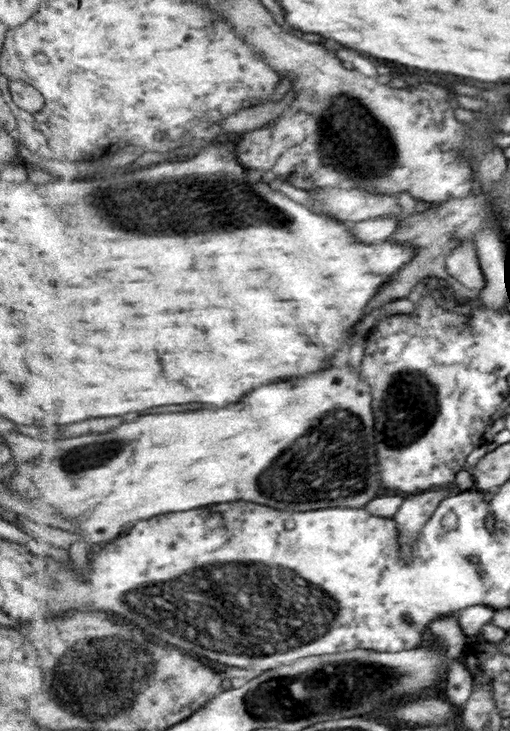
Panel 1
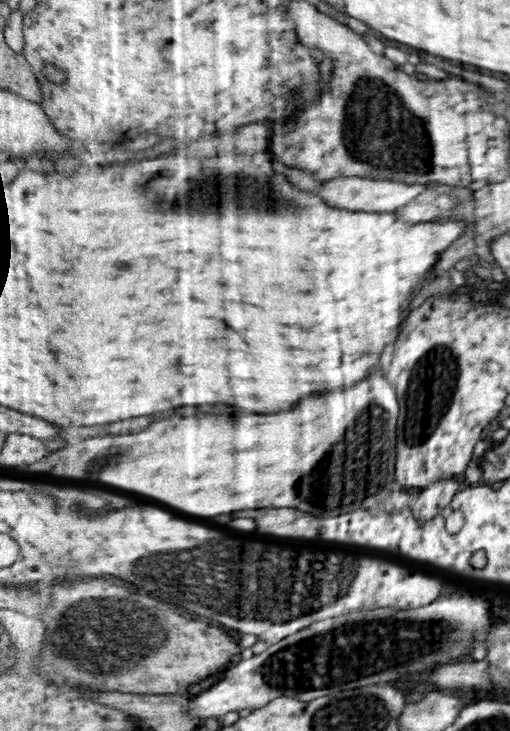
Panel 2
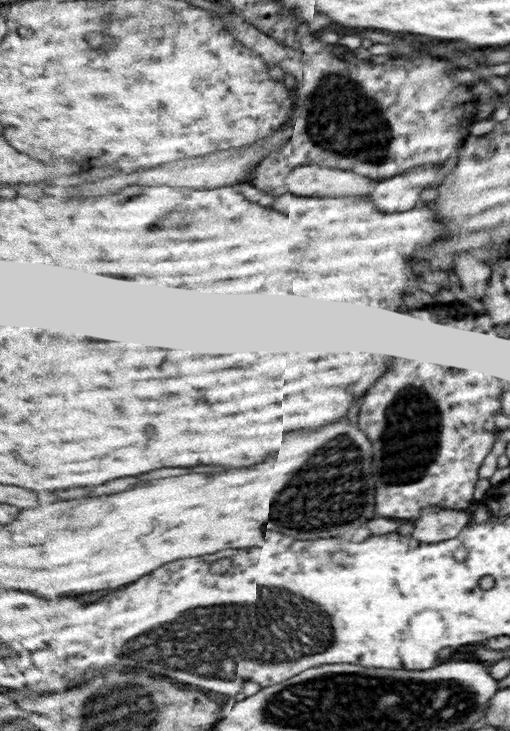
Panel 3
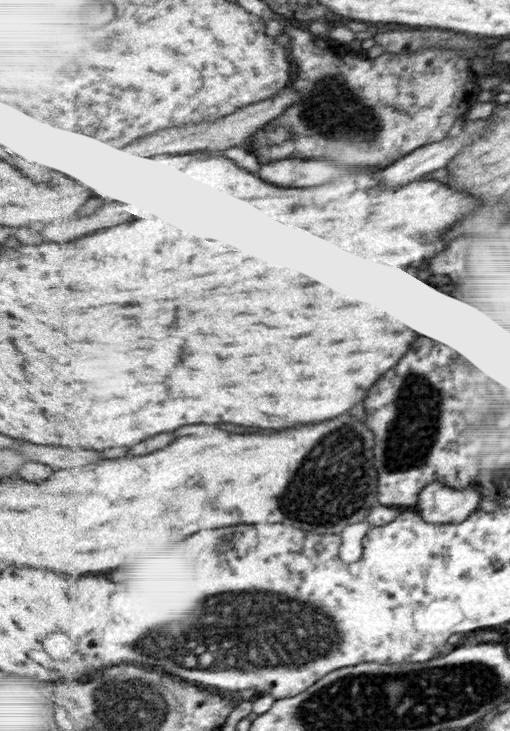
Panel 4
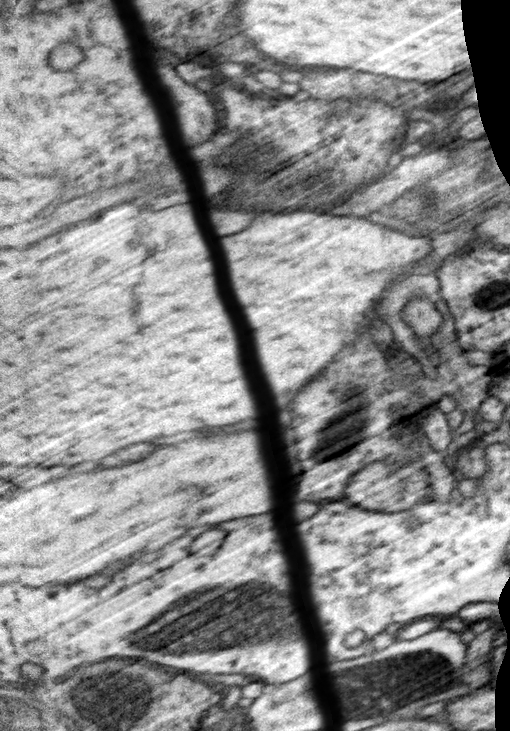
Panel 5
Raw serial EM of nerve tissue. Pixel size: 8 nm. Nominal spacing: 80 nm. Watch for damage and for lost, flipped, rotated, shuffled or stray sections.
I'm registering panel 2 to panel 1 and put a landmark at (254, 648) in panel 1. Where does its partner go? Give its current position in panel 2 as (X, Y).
(280, 614)

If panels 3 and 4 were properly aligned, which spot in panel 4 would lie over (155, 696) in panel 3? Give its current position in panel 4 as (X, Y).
(171, 694)

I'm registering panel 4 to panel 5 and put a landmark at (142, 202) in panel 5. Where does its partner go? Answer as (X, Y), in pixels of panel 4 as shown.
(171, 157)

